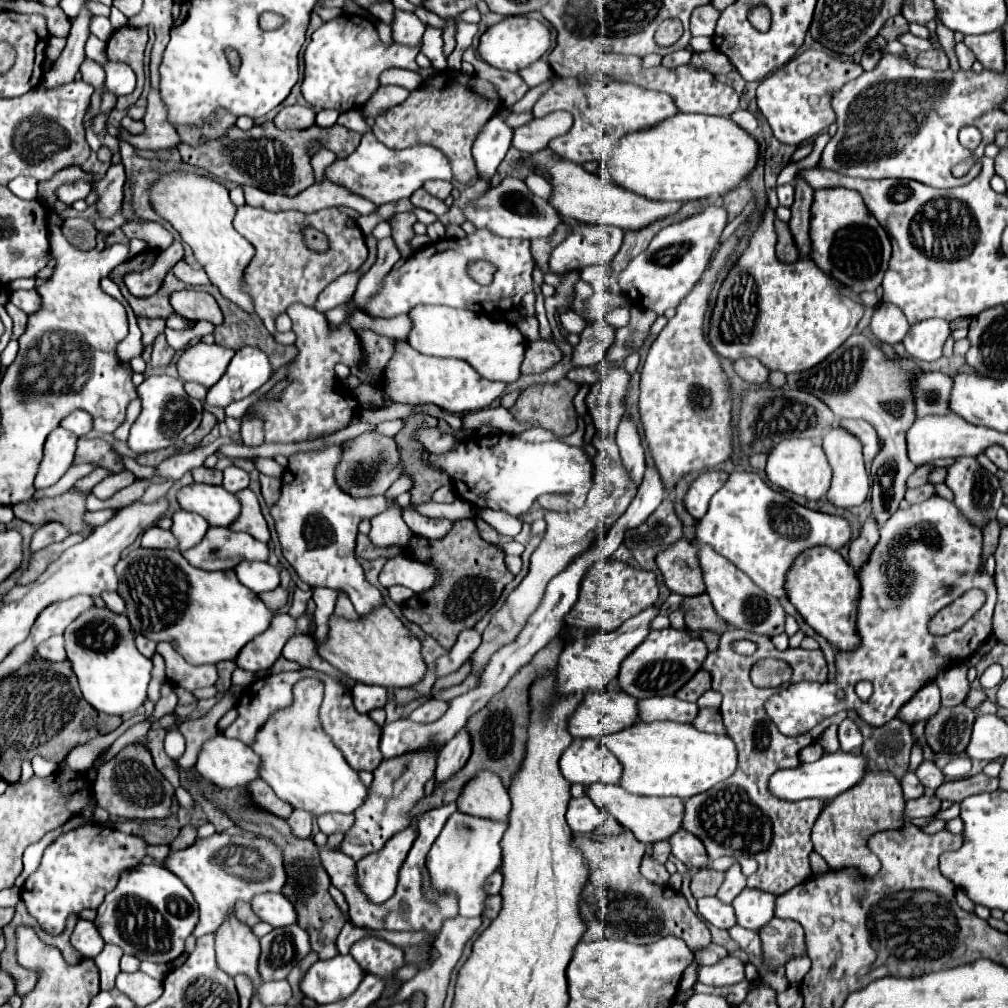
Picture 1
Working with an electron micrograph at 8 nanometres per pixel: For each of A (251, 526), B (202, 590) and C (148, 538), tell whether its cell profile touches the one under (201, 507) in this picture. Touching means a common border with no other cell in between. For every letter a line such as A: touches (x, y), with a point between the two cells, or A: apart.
A: touches (240, 512)
B: apart
C: apart

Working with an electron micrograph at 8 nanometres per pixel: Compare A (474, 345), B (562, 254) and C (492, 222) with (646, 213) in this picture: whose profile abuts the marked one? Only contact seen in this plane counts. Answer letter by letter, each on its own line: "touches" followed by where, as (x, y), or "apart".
A: apart
B: touches (592, 222)
C: touches (554, 207)

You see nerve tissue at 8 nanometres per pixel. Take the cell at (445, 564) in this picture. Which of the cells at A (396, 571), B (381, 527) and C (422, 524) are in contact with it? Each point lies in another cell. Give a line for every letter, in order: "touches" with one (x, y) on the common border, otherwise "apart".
A: touches (428, 567)
B: touches (407, 542)
C: touches (431, 537)

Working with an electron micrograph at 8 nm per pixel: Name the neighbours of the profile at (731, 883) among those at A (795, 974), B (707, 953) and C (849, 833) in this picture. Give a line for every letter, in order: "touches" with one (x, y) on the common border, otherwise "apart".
A: apart
B: apart
C: apart

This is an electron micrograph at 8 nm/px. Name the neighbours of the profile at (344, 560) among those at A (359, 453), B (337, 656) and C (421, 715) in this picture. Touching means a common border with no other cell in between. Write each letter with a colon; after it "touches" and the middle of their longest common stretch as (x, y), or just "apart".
A: touches (346, 489)
B: touches (373, 613)
C: apart

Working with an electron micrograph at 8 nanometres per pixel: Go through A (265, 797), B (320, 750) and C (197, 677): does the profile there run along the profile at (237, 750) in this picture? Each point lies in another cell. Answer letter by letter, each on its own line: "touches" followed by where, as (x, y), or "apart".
A: touches (253, 782)
B: touches (261, 760)
C: apart

